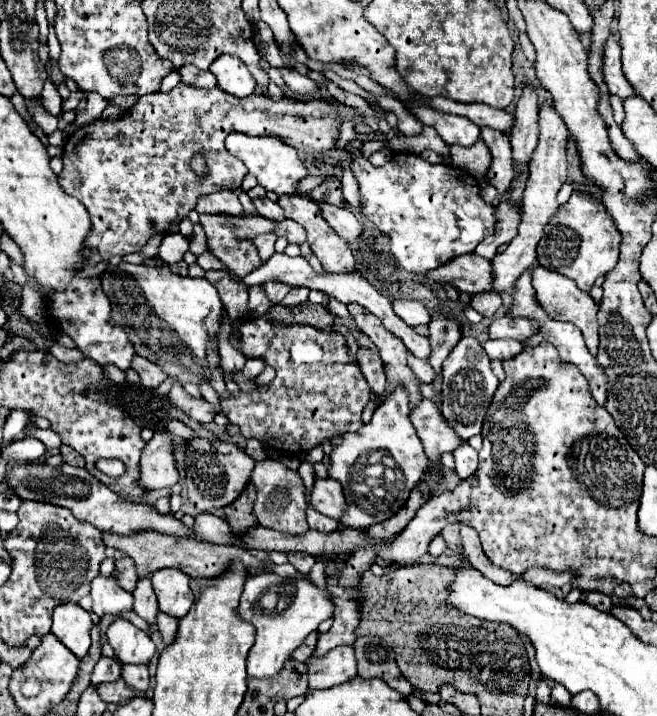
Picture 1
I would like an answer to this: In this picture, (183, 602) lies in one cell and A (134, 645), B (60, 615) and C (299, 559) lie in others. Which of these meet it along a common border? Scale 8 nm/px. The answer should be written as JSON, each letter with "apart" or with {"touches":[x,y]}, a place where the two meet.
{"A":"apart","B":"apart","C":"apart"}

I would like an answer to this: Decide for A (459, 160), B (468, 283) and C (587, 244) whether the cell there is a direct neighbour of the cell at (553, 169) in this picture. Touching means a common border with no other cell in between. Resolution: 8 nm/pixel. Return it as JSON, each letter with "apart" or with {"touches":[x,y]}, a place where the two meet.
{"A":"apart","B":{"touches":[493,275]},"C":{"touches":[543,233]}}

